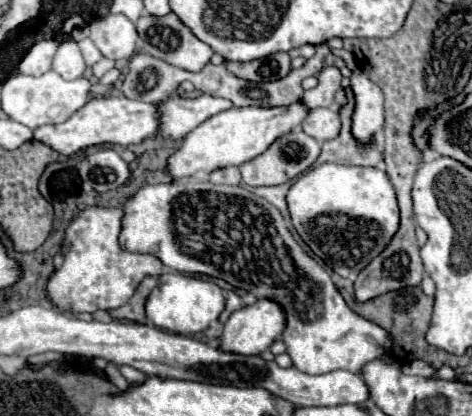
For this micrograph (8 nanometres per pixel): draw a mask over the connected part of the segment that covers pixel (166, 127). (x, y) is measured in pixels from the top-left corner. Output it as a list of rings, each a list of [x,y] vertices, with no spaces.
[[[199,95],[199,97],[171,97],[157,105],[159,111],[159,129],[157,133],[163,137],[171,137],[181,141],[189,131],[201,125],[205,119],[231,109],[233,103],[227,99],[219,99],[213,95]]]

